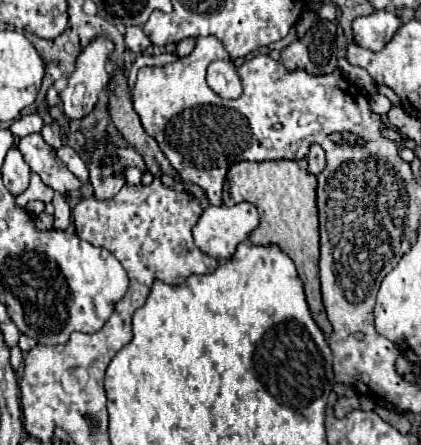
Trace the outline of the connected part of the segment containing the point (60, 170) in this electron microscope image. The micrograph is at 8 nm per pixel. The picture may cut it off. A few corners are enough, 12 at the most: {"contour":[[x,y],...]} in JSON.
{"contour":[[39,133],[21,137],[23,159],[53,191],[83,183]]}

